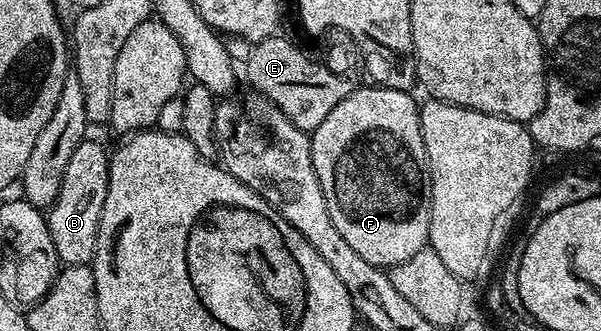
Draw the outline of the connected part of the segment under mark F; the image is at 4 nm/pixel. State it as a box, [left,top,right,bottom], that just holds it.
[311,86,432,270]

